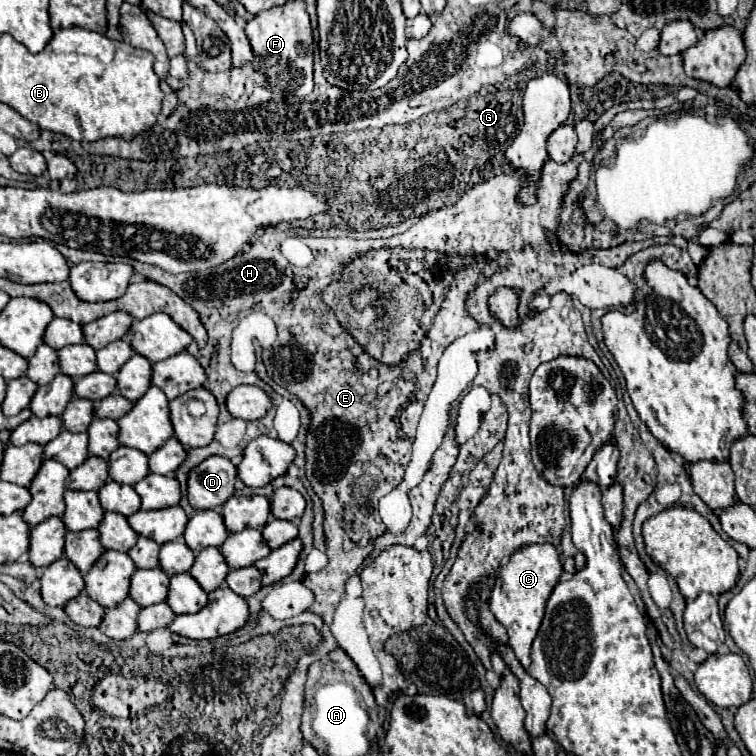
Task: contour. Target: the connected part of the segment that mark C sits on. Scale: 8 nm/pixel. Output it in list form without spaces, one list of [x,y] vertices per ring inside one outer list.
[[[550,543],[528,545],[512,555],[510,563],[500,569],[500,577],[492,587],[490,609],[494,617],[506,627],[508,643],[514,649],[518,661],[524,665],[524,669],[530,665],[530,647],[542,623],[546,601],[552,589],[556,587],[560,575],[562,575],[562,563],[554,545]]]

